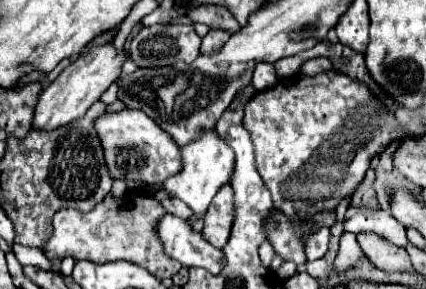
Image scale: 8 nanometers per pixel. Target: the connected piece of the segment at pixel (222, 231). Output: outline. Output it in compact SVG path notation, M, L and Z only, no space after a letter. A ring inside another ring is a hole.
M223 185L207 209L205 227L203 227L203 237L213 247L223 249L225 243L229 241L229 233L231 233L233 219L235 219L233 207L235 207L233 205L233 189L231 189L231 185Z

